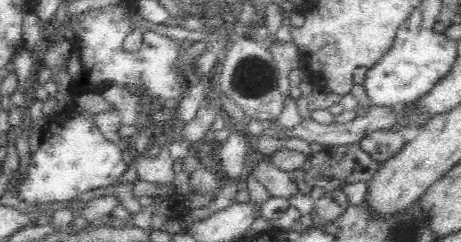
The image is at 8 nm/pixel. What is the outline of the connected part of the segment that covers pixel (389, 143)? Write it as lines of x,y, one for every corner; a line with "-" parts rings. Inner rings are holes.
376,129
376,131
366,133
358,144
360,144
362,151
370,155
374,162
381,163
390,159
392,155
396,155
406,141
399,131

